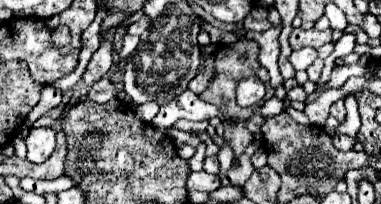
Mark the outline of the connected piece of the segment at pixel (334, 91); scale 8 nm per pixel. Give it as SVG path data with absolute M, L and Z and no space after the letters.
M328 88L328 90L324 90L312 104L306 104L304 112L306 112L306 116L310 118L312 126L322 126L322 124L326 122L326 118L328 118L330 106L332 106L336 100L340 100L340 98L344 98L344 94L340 92L340 88Z

